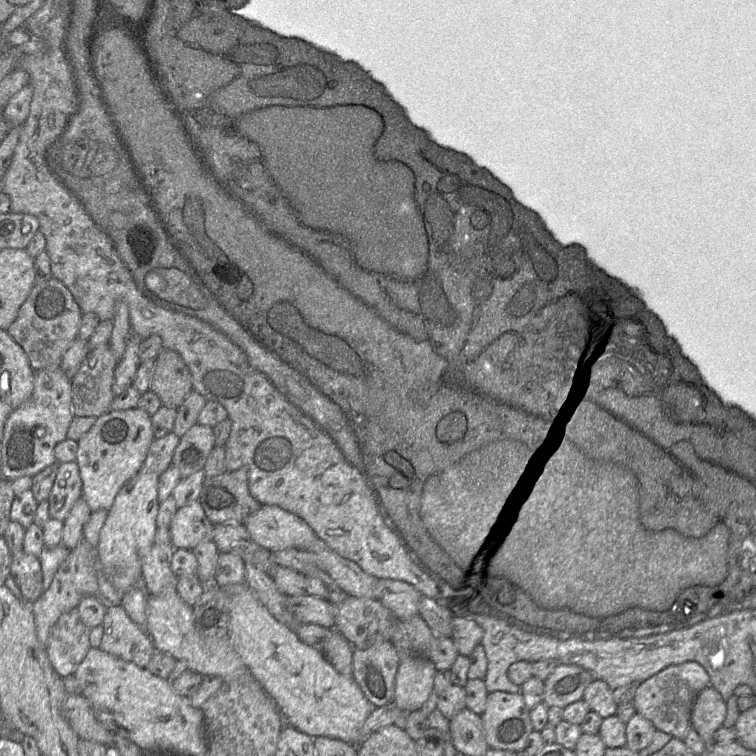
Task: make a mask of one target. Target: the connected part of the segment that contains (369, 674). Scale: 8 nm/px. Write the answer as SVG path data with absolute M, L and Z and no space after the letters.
M389 641L353 648L352 677L373 706L394 702L395 677L400 661Z

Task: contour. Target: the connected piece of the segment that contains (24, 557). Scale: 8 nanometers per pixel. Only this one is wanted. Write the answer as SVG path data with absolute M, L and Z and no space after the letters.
M24 551L12 555L10 576L27 603L34 603L43 594L43 574L36 556Z

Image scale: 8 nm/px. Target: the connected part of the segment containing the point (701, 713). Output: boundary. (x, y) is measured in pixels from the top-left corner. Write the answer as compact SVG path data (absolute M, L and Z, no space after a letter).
M712 686L702 690L694 701L691 725L705 742L706 748L715 745L713 736L723 725L727 715L727 701Z

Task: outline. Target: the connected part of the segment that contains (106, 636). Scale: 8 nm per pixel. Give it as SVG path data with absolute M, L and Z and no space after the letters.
M122 606L108 608L102 624L104 632L99 649L123 661L132 662L141 668L147 667L155 650L152 639L144 628L132 621Z

